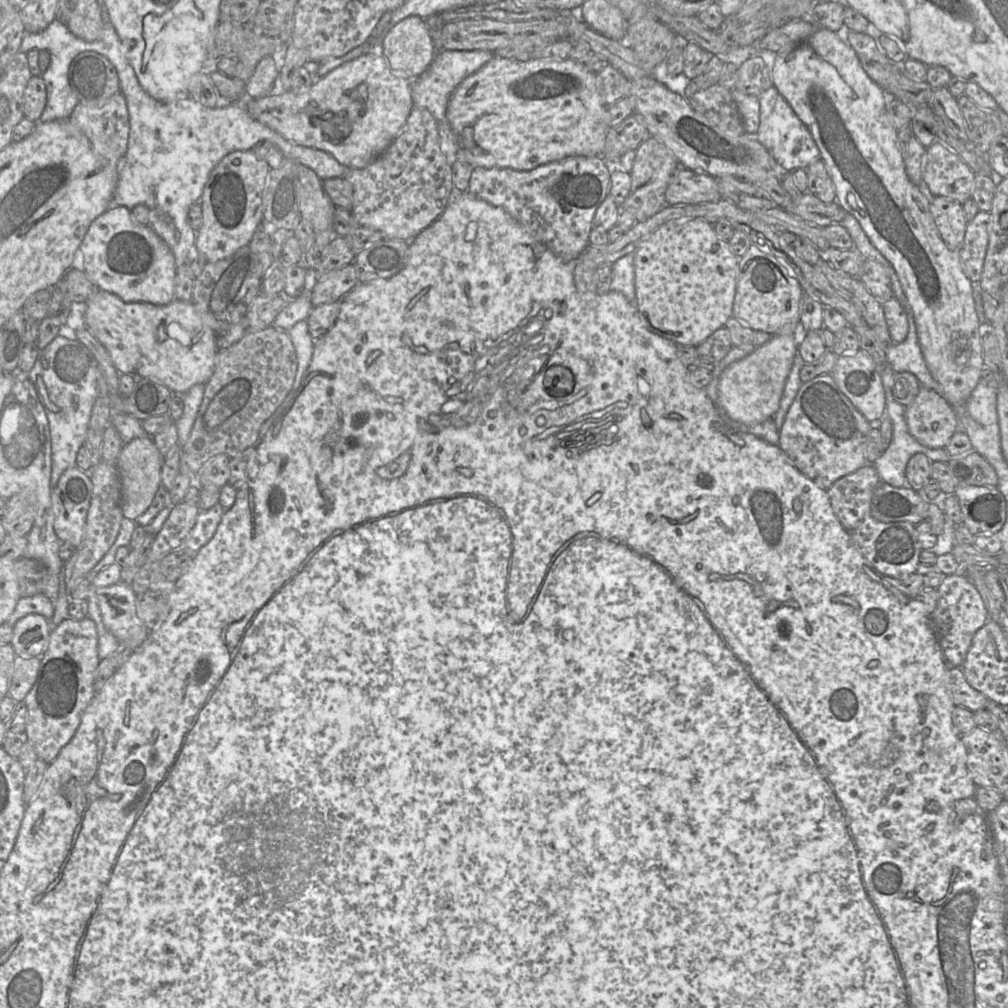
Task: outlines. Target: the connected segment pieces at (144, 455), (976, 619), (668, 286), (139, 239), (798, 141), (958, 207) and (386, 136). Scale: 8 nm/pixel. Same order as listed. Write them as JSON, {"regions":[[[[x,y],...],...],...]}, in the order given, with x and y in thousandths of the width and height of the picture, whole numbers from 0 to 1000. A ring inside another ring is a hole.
{"regions":[[[[151,434],[134,435],[123,440],[114,461],[119,473],[121,487],[120,504],[124,514],[134,517],[148,504],[160,481],[161,459],[162,452],[155,443]]],[[[957,569],[937,573],[930,583],[931,595],[923,610],[925,626],[941,661],[953,662],[964,639],[967,628],[982,614],[973,590]]],[[[675,216],[653,225],[629,250],[630,303],[645,328],[670,341],[691,344],[719,323],[727,313],[733,258],[698,217]]],[[[109,204],[88,223],[78,244],[82,252],[82,269],[95,282],[106,290],[113,291],[123,300],[148,300],[153,303],[166,303],[174,297],[175,263],[173,254],[166,242],[149,224],[137,223],[130,215],[130,208],[123,204]]],[[[769,85],[755,93],[753,101],[754,124],[749,136],[763,150],[774,168],[778,171],[787,171],[793,167],[801,168],[813,158],[813,147],[805,132]]],[[[923,195],[923,211],[933,235],[948,249],[955,241],[959,218],[953,201],[938,195]]],[[[367,52],[330,68],[301,90],[246,98],[250,117],[283,138],[328,153],[346,168],[365,165],[387,145],[409,109],[408,80],[391,72],[377,52]]]]}

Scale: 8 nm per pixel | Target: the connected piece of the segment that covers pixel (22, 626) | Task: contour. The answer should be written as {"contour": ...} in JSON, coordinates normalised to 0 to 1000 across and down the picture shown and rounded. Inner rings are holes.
{"contour":[[[28,609],[20,613],[13,621],[13,632],[10,639],[16,650],[23,652],[38,651],[40,652],[41,659],[41,649],[49,637],[50,627],[50,619],[44,611],[40,609]]]}

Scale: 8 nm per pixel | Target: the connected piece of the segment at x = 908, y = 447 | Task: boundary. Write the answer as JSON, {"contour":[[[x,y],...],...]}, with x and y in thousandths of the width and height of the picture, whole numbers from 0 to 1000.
{"contour":[[[880,361],[877,364],[873,364],[873,372],[875,374],[875,380],[878,388],[879,398],[879,414],[881,414],[886,422],[886,432],[881,444],[877,449],[866,459],[874,477],[891,484],[904,484],[900,478],[898,466],[901,457],[909,449],[916,449],[923,457],[935,457],[940,458],[943,452],[939,449],[938,444],[922,444],[914,441],[902,429],[901,423],[898,417],[898,404],[891,400],[885,390],[887,382],[888,368]]]}

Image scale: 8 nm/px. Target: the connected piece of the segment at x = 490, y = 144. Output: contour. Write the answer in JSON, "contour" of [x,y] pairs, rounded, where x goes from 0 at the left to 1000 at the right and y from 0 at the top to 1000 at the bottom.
{"contour":[[[489,55],[478,67],[455,83],[444,102],[443,118],[454,138],[455,158],[470,167],[526,170],[565,155],[597,155],[605,125],[591,73],[565,58],[515,61]]]}

